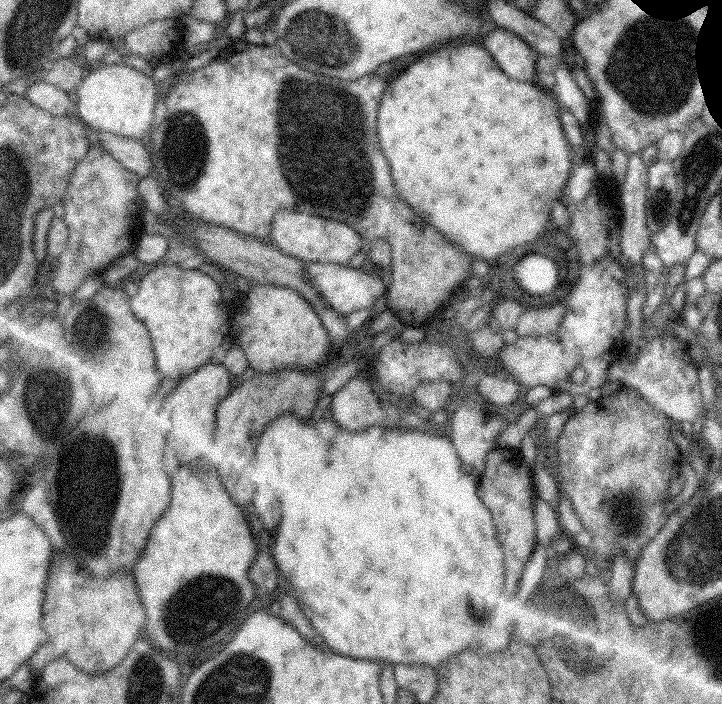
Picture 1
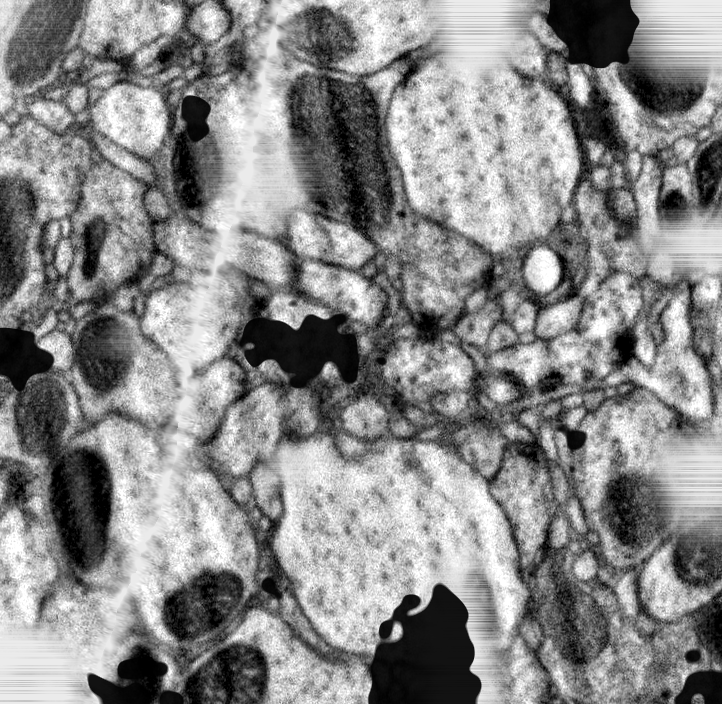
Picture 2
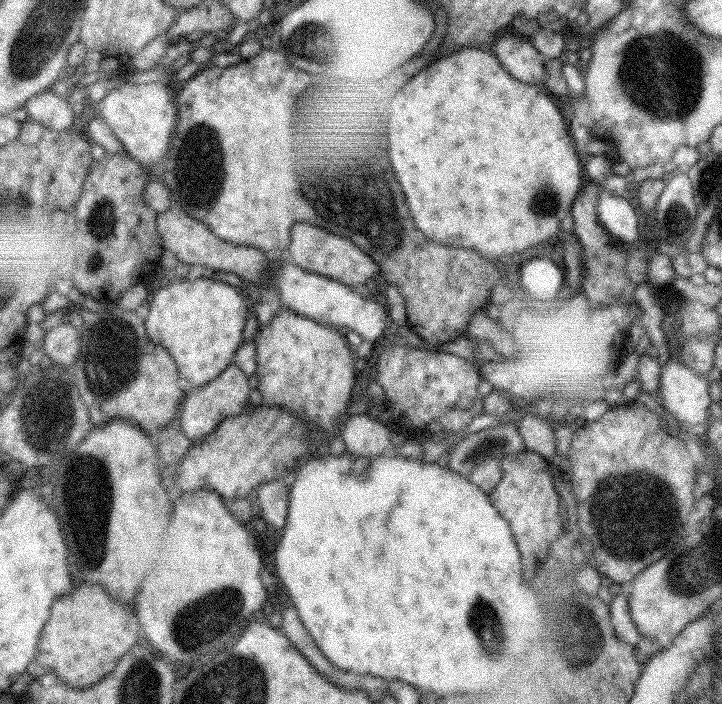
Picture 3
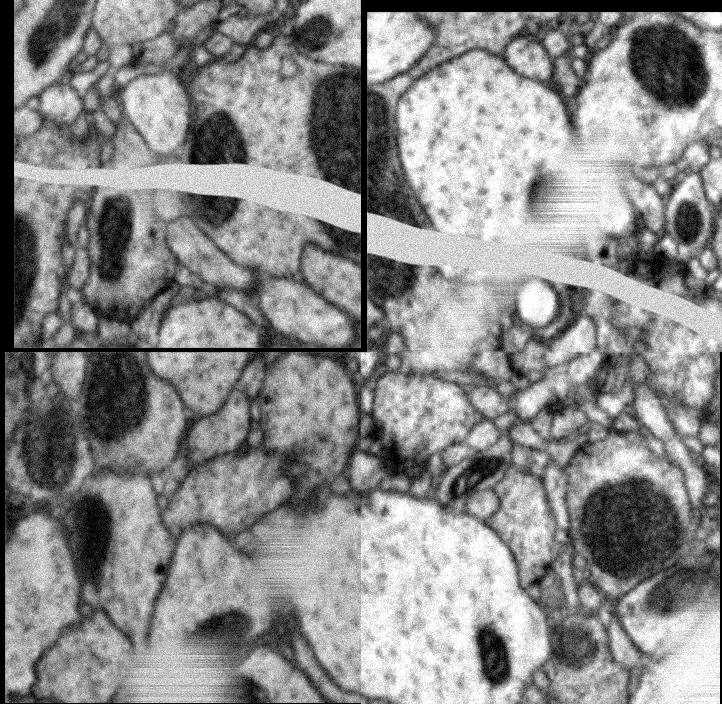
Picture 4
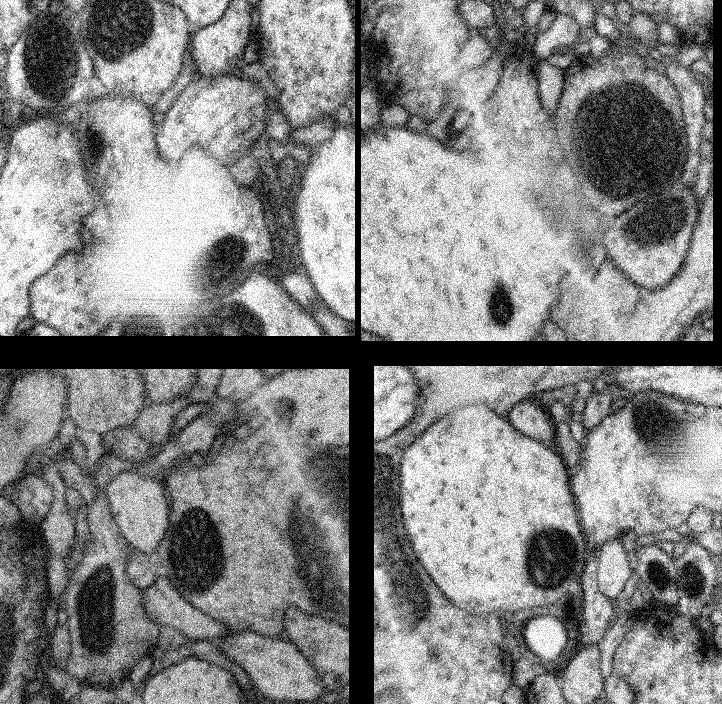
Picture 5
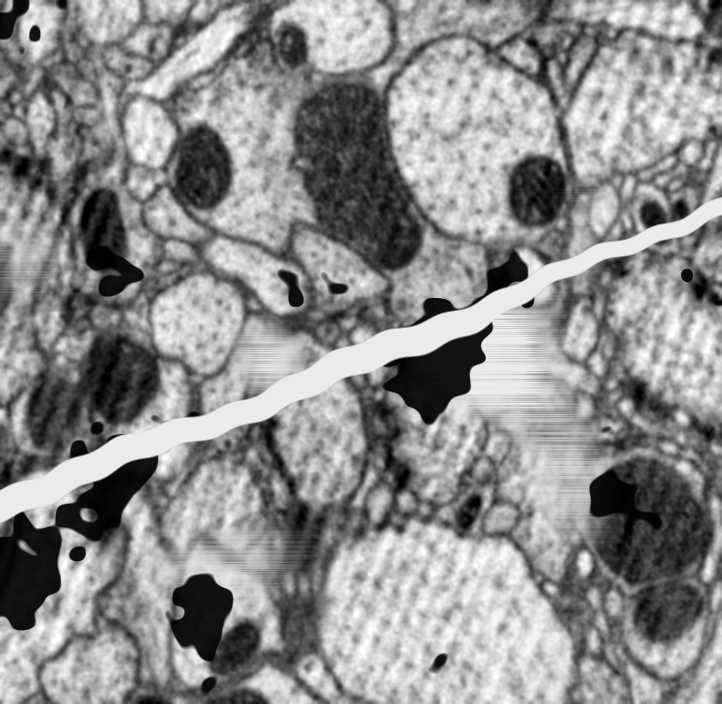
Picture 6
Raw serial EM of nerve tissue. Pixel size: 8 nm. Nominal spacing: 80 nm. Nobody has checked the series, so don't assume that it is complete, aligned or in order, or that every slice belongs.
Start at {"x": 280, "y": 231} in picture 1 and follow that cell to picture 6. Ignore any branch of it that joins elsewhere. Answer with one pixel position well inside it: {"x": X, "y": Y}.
{"x": 342, "y": 277}

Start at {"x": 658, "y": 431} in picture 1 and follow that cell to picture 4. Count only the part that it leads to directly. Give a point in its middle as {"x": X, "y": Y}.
{"x": 629, "y": 511}

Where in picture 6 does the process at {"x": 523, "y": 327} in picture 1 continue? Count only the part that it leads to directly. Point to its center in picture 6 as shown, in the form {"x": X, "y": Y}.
{"x": 582, "y": 334}

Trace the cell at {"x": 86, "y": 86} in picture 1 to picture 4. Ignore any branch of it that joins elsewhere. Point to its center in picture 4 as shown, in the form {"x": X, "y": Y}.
{"x": 156, "y": 104}

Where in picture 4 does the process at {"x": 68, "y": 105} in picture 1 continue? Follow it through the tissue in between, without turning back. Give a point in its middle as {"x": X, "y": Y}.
{"x": 60, "y": 104}

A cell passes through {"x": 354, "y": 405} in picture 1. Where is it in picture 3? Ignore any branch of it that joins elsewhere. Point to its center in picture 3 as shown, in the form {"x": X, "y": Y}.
{"x": 365, "y": 437}

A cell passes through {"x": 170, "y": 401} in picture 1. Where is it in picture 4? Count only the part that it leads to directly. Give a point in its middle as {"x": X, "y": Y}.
{"x": 223, "y": 433}

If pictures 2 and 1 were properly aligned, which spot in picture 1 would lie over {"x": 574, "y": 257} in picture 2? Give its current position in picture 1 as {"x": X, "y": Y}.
{"x": 564, "y": 260}

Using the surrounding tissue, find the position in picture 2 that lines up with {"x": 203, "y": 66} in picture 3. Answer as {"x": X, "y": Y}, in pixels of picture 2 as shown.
{"x": 201, "y": 73}

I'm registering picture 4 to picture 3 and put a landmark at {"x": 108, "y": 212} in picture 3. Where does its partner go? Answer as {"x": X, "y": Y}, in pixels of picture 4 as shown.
{"x": 120, "y": 216}

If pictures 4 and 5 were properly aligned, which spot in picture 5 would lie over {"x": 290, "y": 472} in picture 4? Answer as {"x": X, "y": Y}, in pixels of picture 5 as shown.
{"x": 287, "y": 86}

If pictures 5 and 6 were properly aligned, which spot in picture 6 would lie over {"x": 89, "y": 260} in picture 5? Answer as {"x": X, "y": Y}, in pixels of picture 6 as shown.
{"x": 98, "y": 637}

